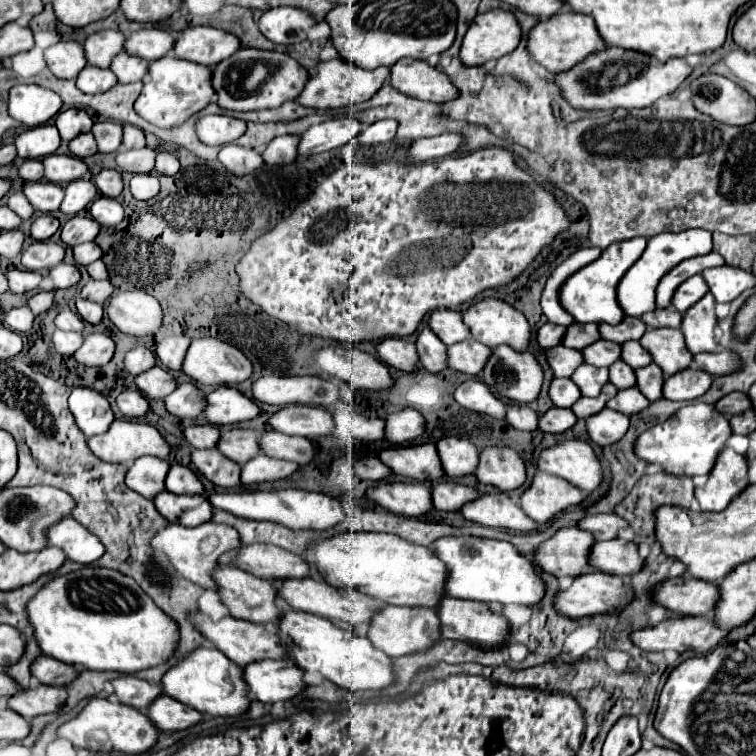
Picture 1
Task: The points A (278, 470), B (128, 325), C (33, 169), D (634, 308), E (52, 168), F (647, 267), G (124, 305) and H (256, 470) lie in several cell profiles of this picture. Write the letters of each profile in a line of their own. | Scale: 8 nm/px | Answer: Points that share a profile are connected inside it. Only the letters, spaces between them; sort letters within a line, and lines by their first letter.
A H
B G
C
D F
E

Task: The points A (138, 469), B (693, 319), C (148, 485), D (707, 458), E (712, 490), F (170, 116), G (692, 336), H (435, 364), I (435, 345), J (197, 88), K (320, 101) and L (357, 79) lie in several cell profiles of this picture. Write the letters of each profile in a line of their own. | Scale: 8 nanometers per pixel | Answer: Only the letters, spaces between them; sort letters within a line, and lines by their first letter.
A C
B G
D
E
F J
H I
K L

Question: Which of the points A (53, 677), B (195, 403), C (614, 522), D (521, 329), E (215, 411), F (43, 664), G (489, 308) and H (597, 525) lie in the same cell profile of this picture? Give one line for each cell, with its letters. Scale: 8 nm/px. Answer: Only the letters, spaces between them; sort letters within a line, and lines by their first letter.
A F
B
C H
D G
E

